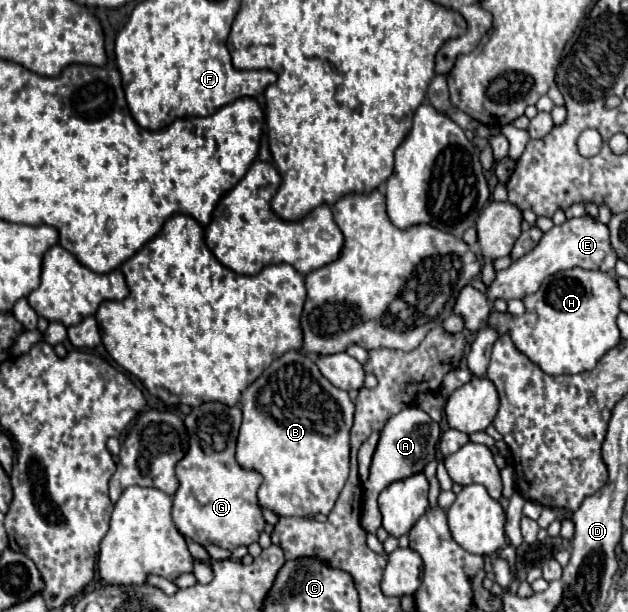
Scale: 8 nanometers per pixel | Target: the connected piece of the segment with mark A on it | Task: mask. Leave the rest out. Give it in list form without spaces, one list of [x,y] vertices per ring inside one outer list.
[[[410,406],[400,410],[396,416],[388,420],[388,424],[382,430],[378,448],[374,452],[370,478],[363,483],[363,504],[362,504],[362,528],[370,534],[376,534],[376,530],[382,526],[382,516],[379,511],[378,494],[392,482],[402,480],[406,476],[412,476],[416,472],[422,472],[424,466],[436,456],[436,442],[440,440],[440,426],[434,422],[424,410],[418,406]]]

